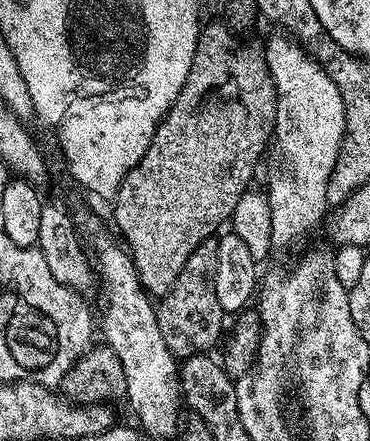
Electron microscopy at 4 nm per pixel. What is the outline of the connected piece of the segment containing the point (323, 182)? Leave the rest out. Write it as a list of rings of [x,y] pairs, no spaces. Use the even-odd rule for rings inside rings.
[[[278,34],[265,43],[276,98],[273,147],[279,150],[280,159],[271,184],[265,187],[271,206],[271,245],[275,249],[297,242],[329,210],[326,189],[347,131],[347,110],[337,85],[294,38]]]

